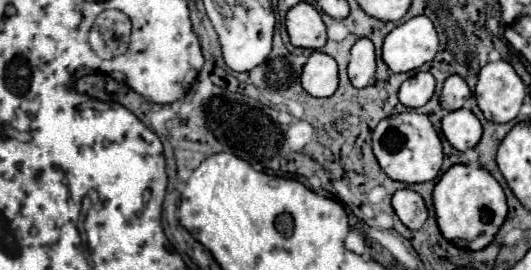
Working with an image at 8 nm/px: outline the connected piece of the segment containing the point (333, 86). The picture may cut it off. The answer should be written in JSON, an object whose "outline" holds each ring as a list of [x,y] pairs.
{"outline":[[[313,52],[303,66],[301,86],[315,98],[327,98],[337,90],[337,64],[323,52]]]}

